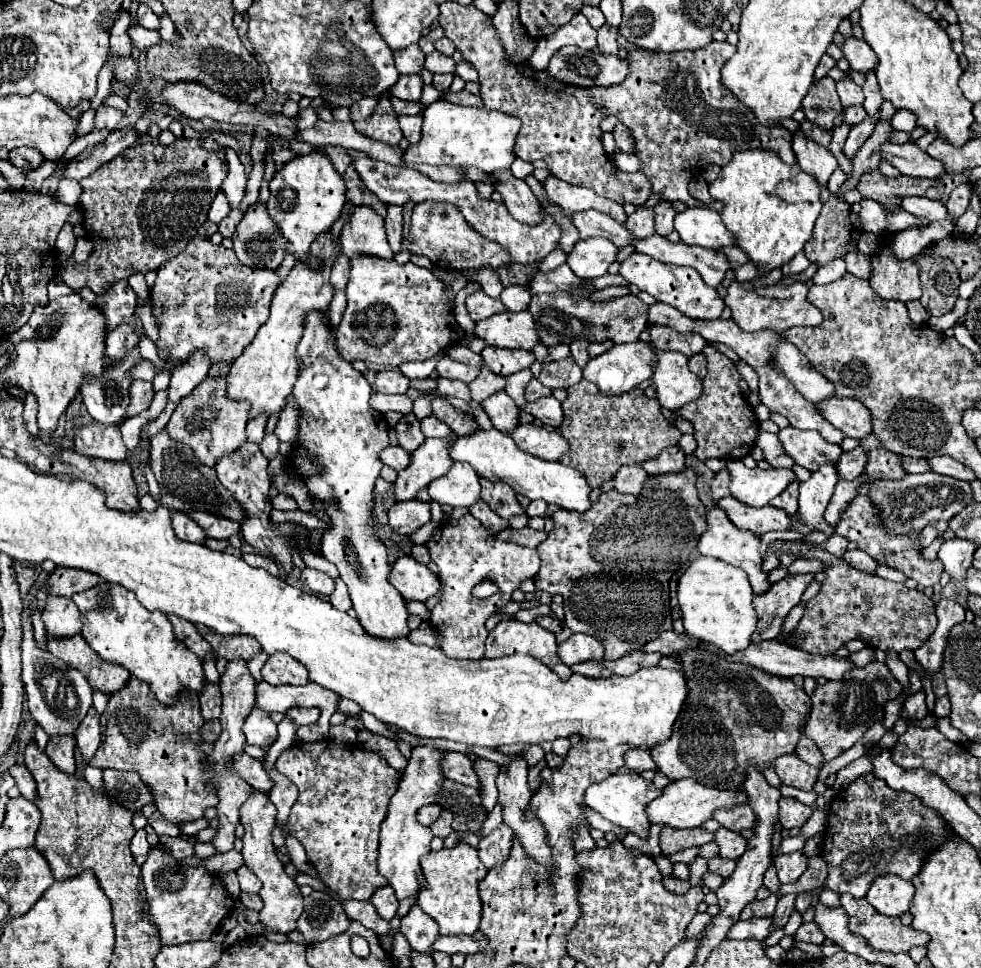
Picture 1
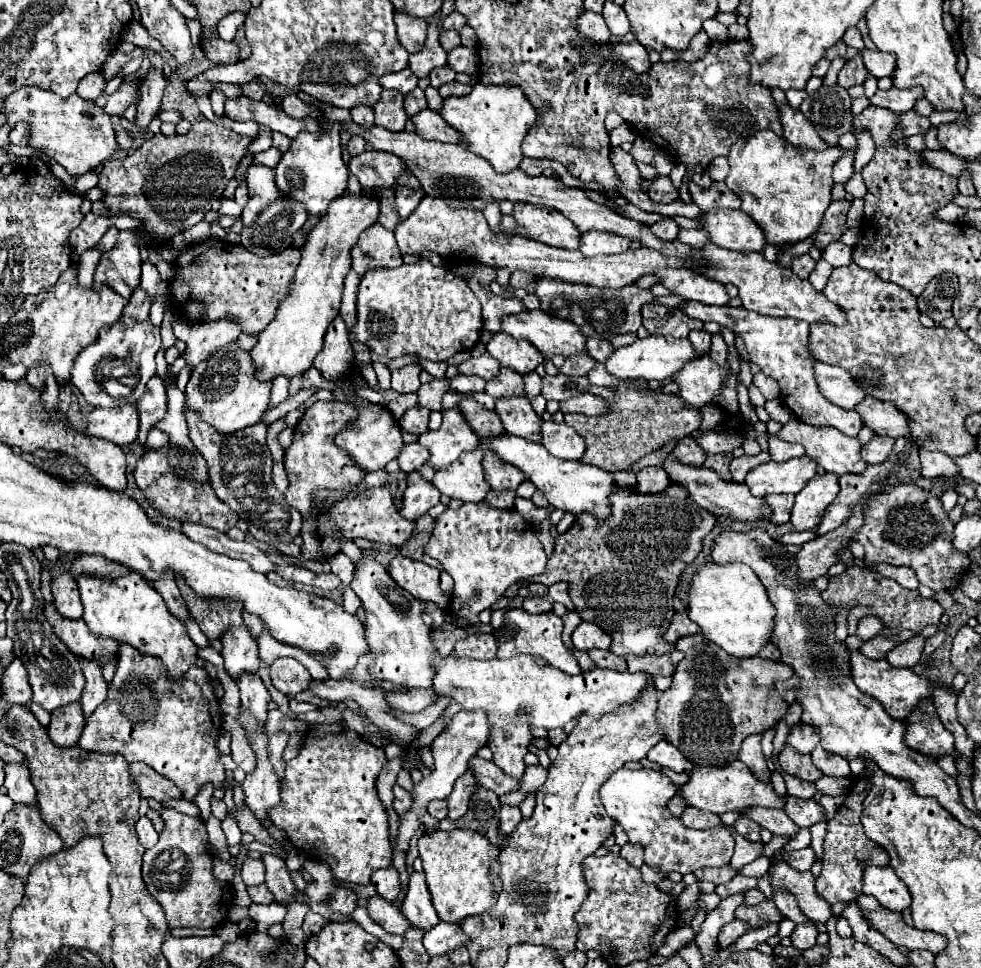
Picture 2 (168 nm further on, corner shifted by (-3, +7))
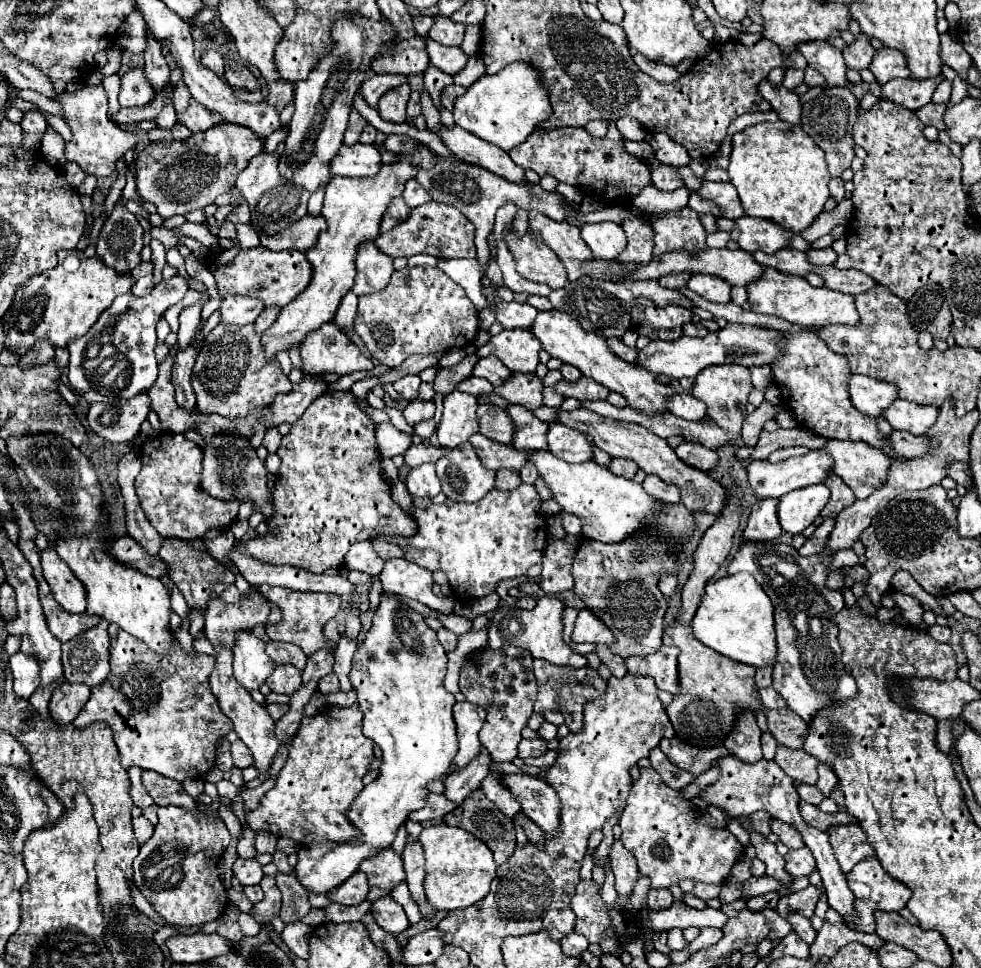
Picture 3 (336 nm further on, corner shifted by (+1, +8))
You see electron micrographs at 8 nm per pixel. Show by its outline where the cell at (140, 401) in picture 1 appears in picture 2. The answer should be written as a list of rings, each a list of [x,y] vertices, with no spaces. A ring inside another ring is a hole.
[[[153,378],[147,384],[145,396],[141,396],[141,400],[137,400],[137,410],[139,410],[139,444],[145,446],[149,428],[153,424],[157,424],[159,420],[165,418],[167,414],[167,394],[165,394],[165,386],[161,378]]]

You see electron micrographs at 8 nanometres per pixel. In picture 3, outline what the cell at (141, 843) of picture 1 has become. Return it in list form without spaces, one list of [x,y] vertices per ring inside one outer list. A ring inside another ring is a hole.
[[[135,817],[133,819],[133,831],[135,831],[135,839],[139,843],[145,843],[153,835],[153,829],[155,827],[145,817]]]

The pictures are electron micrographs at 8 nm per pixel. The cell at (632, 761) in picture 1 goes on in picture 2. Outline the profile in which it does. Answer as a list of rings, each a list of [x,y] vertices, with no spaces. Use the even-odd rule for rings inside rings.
[[[661,740],[653,750],[649,750],[647,758],[659,766],[667,766],[675,772],[685,772],[691,774],[693,770],[693,762],[689,762],[677,748],[673,748],[673,744],[669,744],[667,740]]]

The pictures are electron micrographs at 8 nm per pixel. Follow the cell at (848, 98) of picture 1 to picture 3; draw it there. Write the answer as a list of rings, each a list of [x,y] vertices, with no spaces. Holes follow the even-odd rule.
[[[863,33],[857,35],[855,43],[853,43],[853,45],[847,45],[845,51],[843,51],[843,57],[845,57],[845,65],[847,65],[847,69],[855,69],[855,71],[867,69],[867,67],[871,65],[873,55],[875,55],[875,49],[871,47],[869,37],[865,37]]]

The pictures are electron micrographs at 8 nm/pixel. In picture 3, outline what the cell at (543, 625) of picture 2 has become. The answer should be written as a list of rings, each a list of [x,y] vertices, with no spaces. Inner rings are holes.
[[[545,595],[537,601],[535,609],[523,611],[517,607],[499,607],[491,617],[491,629],[489,629],[489,647],[501,649],[507,645],[527,649],[533,657],[545,659],[553,665],[567,665],[581,669],[587,665],[587,659],[583,655],[577,655],[569,649],[569,645],[563,641],[563,623],[561,623],[561,611],[563,603],[557,597]]]

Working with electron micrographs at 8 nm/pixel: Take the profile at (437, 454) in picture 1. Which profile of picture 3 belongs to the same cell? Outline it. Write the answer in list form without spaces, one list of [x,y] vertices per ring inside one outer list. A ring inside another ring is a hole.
[[[453,391],[443,399],[443,417],[437,427],[437,441],[445,449],[453,449],[479,431],[477,425],[477,397]]]

